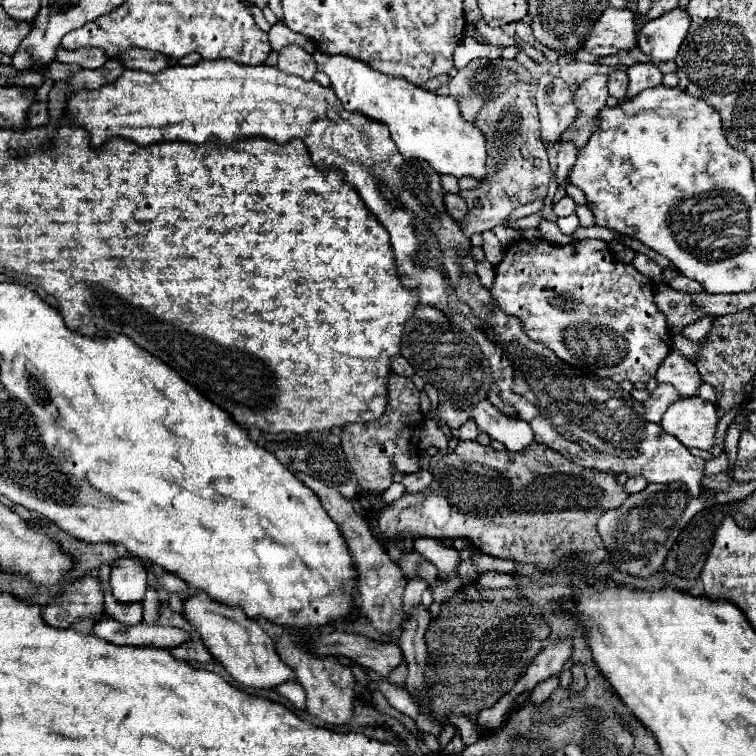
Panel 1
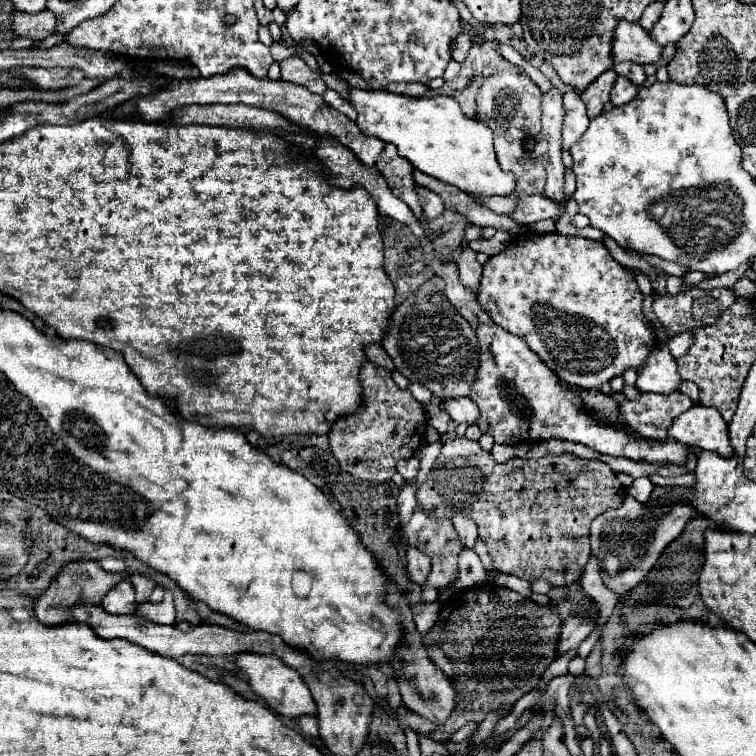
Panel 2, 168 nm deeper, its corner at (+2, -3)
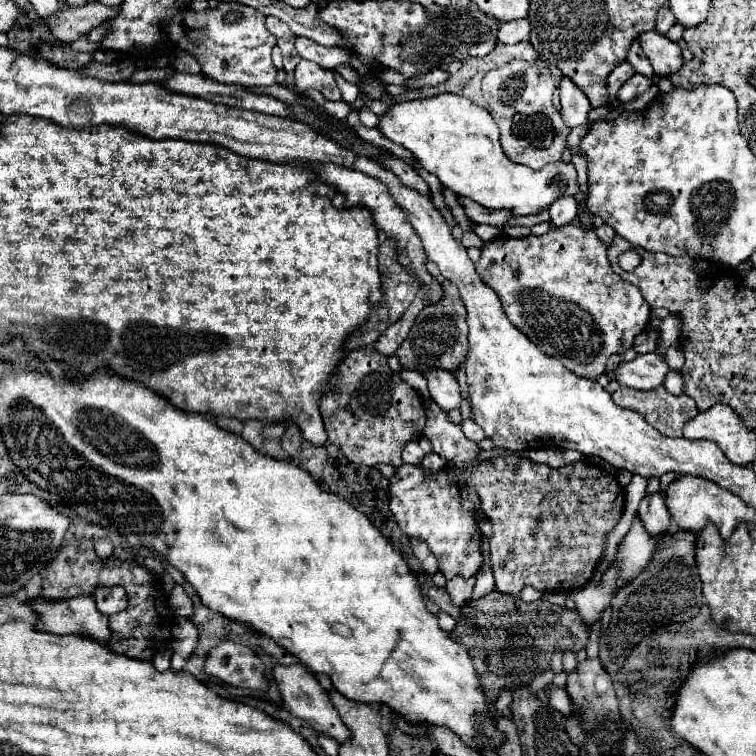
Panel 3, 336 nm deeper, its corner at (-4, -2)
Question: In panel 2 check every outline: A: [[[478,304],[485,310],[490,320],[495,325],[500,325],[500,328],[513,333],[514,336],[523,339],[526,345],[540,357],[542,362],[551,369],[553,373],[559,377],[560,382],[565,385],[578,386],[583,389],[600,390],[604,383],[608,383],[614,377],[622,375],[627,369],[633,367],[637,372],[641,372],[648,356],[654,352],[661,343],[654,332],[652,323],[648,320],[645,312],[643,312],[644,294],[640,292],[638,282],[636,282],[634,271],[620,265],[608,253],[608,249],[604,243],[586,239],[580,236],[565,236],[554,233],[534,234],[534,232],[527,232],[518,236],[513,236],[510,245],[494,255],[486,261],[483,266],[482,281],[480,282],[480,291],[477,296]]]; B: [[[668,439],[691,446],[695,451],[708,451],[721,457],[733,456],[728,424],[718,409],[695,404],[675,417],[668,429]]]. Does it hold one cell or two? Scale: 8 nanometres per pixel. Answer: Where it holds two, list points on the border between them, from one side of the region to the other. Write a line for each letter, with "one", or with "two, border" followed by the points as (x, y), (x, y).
A: one
B: one

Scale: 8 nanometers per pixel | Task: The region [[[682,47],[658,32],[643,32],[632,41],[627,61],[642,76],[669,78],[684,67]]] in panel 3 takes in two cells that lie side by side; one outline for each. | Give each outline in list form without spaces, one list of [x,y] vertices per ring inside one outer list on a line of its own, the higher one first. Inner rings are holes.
[[[655,31],[643,32],[638,38],[652,66],[654,75],[669,78],[684,67],[683,46]]]
[[[635,38],[630,45],[627,61],[634,68],[636,73],[650,78],[654,77],[652,66],[650,65],[644,49],[642,49],[642,46],[640,45],[640,41],[638,41],[638,38]]]

